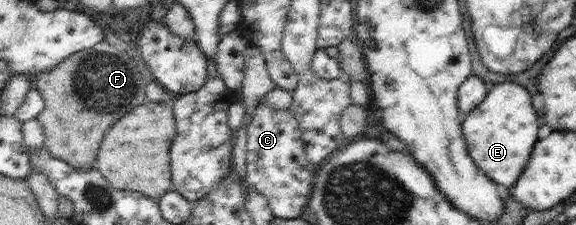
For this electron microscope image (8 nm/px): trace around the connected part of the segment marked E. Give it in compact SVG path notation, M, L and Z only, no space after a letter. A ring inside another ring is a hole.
M506 81L490 87L481 101L463 118L462 132L474 164L496 184L513 187L522 175L540 129L532 107L532 95L518 83Z

